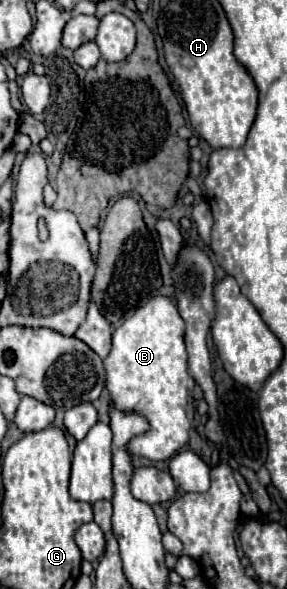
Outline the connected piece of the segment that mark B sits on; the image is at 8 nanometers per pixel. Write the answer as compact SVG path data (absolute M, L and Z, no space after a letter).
M153 297L113 333L113 349L103 359L111 403L123 413L139 413L149 421L149 429L127 443L129 453L135 457L165 461L189 441L191 421L187 417L187 403L195 381L187 373L183 333L185 323L179 309L167 297Z

